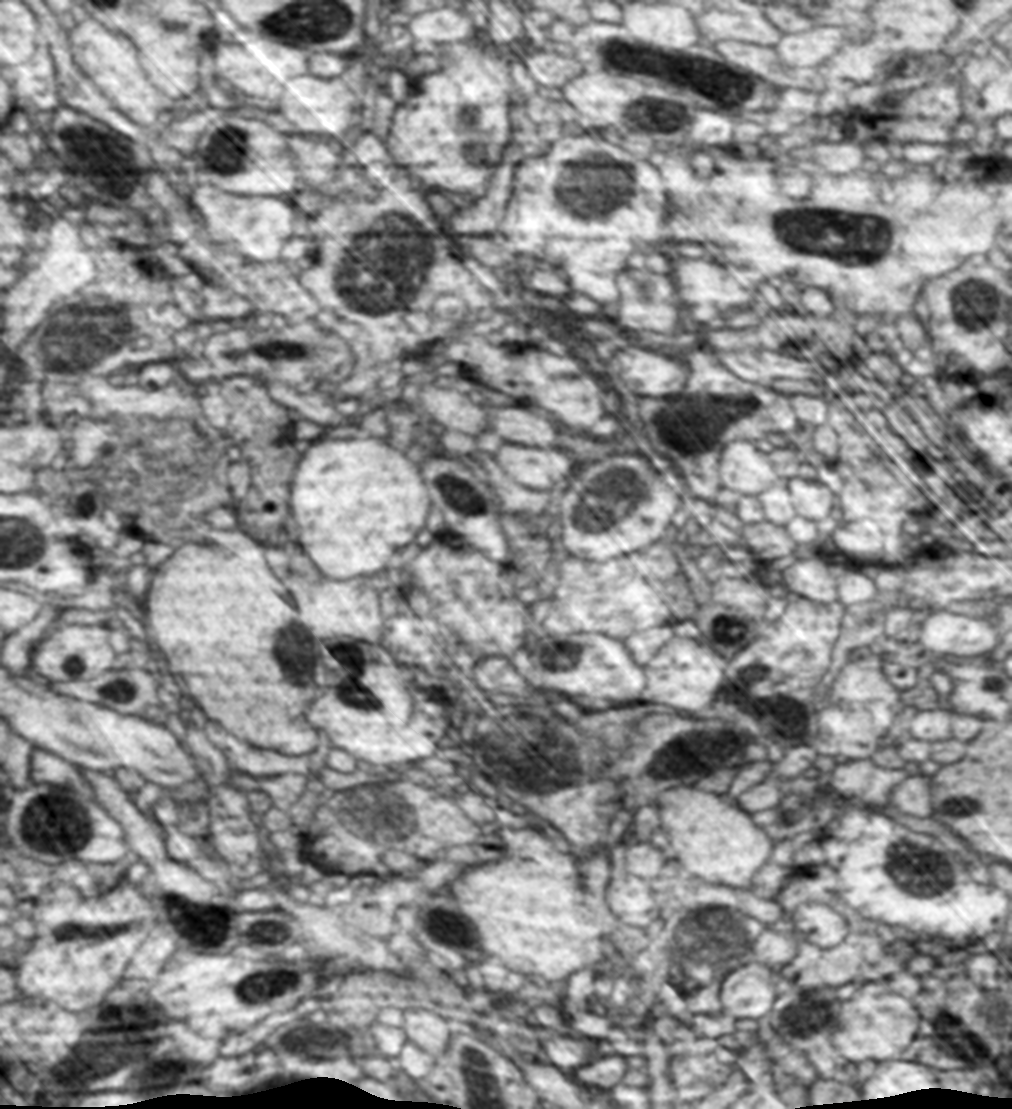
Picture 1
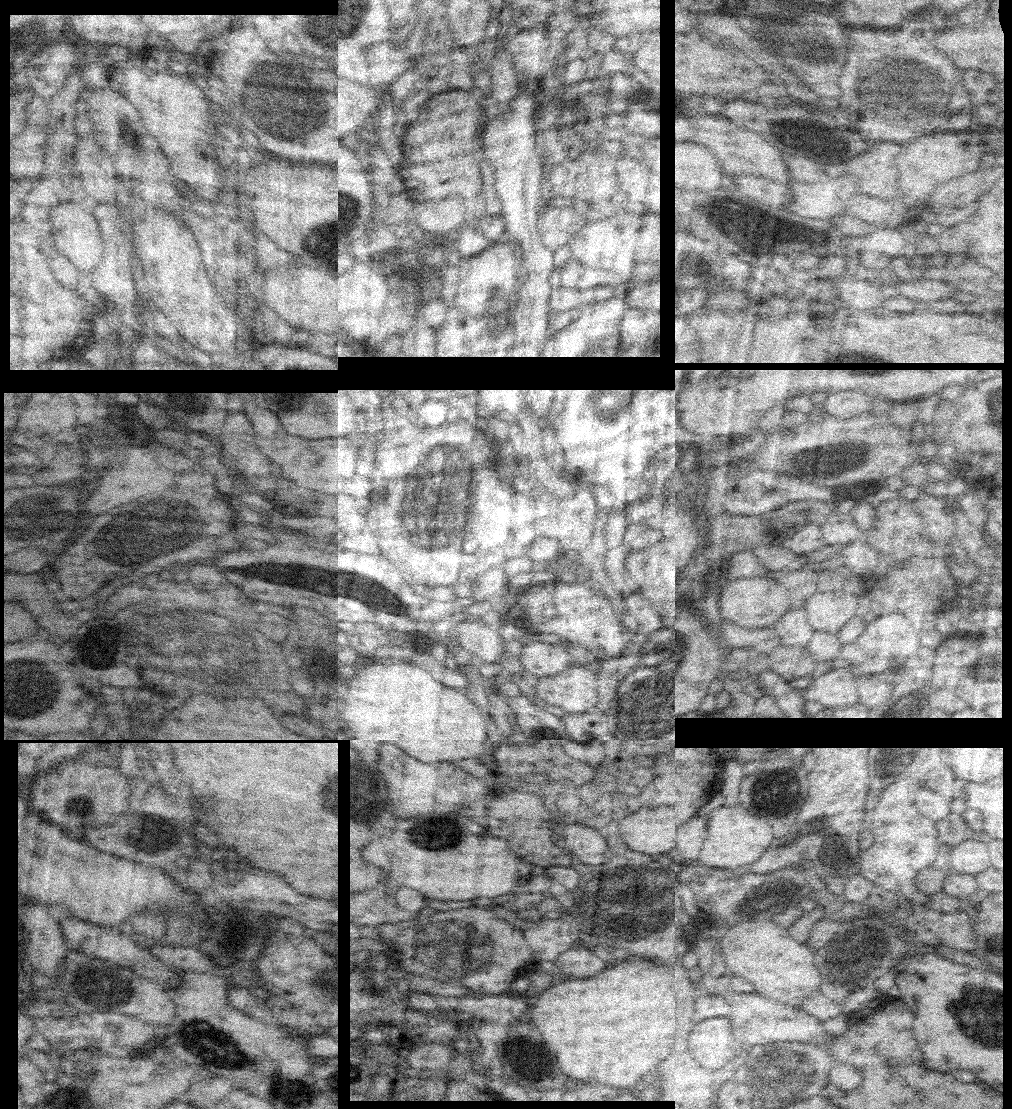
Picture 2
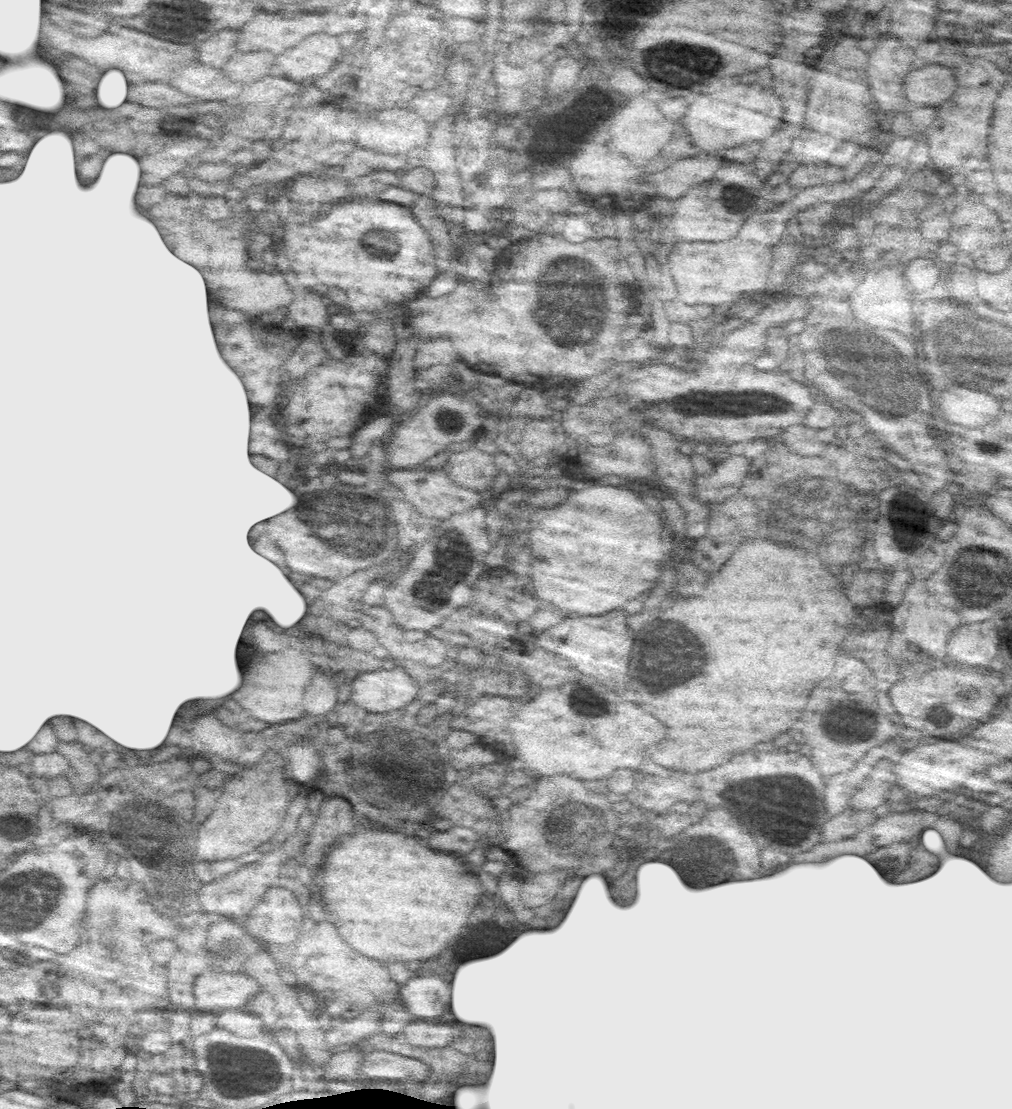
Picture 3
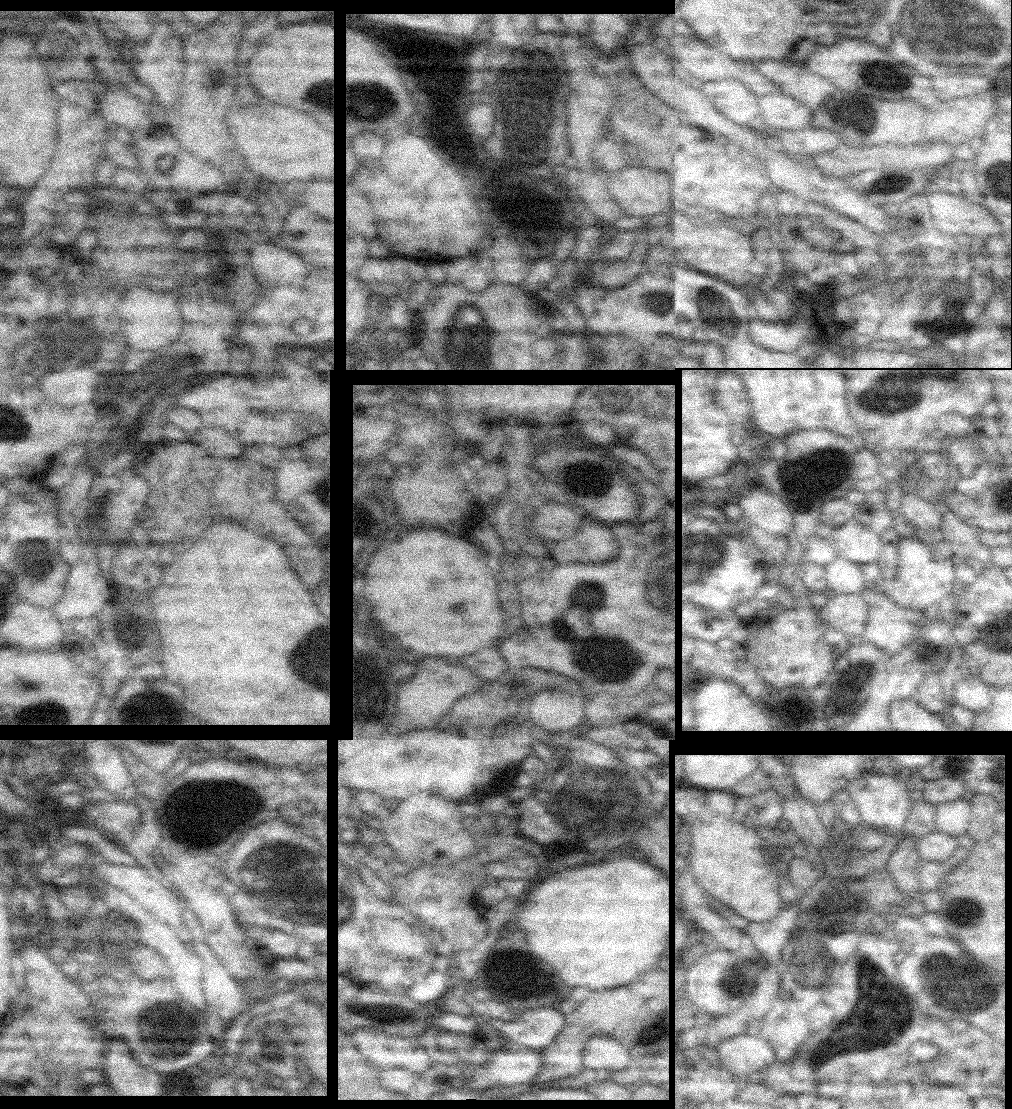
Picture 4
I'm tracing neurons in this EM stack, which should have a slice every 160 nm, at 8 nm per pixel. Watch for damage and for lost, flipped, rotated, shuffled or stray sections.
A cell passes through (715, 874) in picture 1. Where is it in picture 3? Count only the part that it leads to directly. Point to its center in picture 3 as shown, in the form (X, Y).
(249, 808)

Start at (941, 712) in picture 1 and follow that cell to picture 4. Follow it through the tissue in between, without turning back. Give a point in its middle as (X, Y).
(952, 818)

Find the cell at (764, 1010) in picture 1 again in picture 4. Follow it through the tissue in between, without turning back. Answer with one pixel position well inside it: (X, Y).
(743, 1055)

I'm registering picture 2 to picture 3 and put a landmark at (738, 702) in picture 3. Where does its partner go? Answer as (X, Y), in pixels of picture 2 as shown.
(282, 825)

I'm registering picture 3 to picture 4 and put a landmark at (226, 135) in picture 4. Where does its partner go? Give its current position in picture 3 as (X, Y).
(814, 107)

